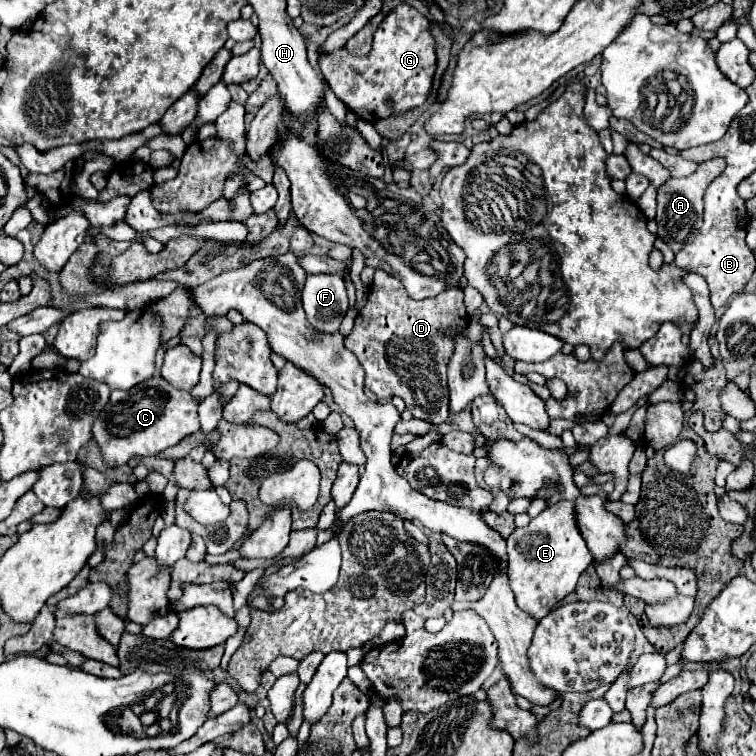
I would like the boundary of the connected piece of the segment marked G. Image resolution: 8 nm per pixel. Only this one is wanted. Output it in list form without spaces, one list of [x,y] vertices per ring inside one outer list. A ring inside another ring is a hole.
[[[400,4],[386,14],[374,32],[370,54],[352,56],[346,48],[338,48],[336,52],[320,54],[318,68],[336,98],[342,100],[358,118],[376,122],[392,114],[404,114],[416,106],[422,106],[434,84],[436,52],[428,24],[430,20],[416,8]],[[386,100],[392,100],[394,106],[388,108]]]

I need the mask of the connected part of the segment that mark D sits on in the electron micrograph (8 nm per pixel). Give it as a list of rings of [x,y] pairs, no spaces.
[[[376,270],[368,302],[358,314],[352,334],[344,338],[344,346],[354,352],[362,364],[368,390],[380,398],[400,396],[414,418],[442,424],[450,414],[446,370],[454,354],[454,340],[446,336],[446,330],[464,330],[466,326],[468,314],[460,288],[448,288],[436,298],[412,300],[398,278],[392,278],[384,270]]]

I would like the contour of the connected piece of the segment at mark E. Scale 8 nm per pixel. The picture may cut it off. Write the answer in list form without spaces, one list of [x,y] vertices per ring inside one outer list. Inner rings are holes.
[[[560,500],[548,506],[540,516],[532,518],[526,528],[516,528],[508,536],[508,578],[516,594],[516,604],[542,620],[562,598],[566,598],[580,574],[594,562],[592,552],[582,538],[576,520],[576,502]]]

